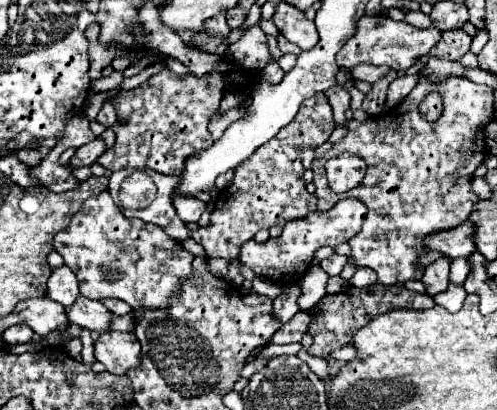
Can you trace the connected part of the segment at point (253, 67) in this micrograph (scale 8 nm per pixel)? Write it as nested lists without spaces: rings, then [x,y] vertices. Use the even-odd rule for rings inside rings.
[[[259,26],[249,28],[237,44],[229,46],[229,56],[247,72],[261,72],[271,62],[265,32]]]

